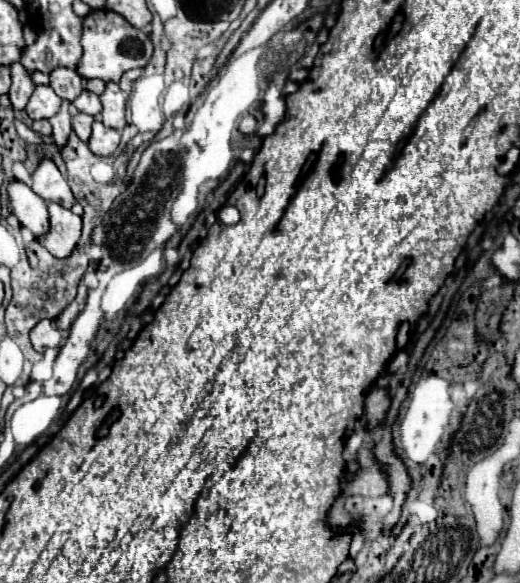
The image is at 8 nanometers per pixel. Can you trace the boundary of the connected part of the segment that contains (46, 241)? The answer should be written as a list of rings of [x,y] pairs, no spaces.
[[[48,203],[48,213],[50,229],[42,237],[42,245],[54,257],[68,257],[80,239],[82,219],[58,203]]]

